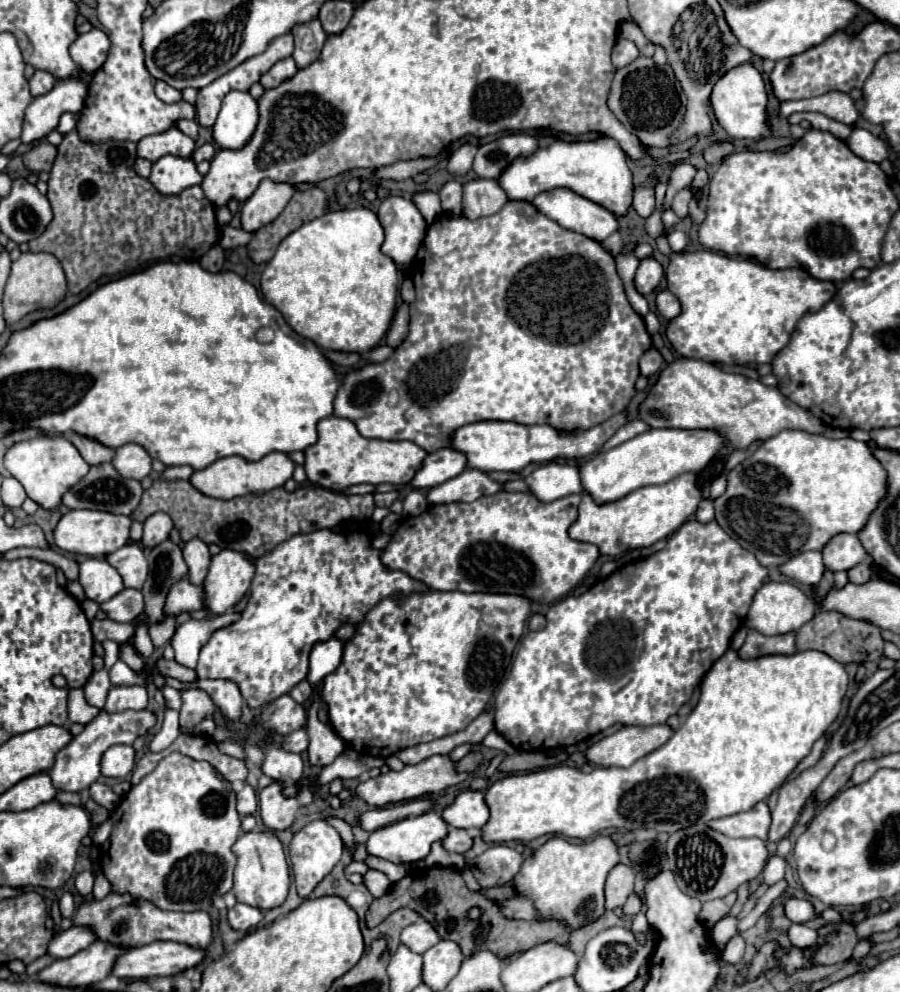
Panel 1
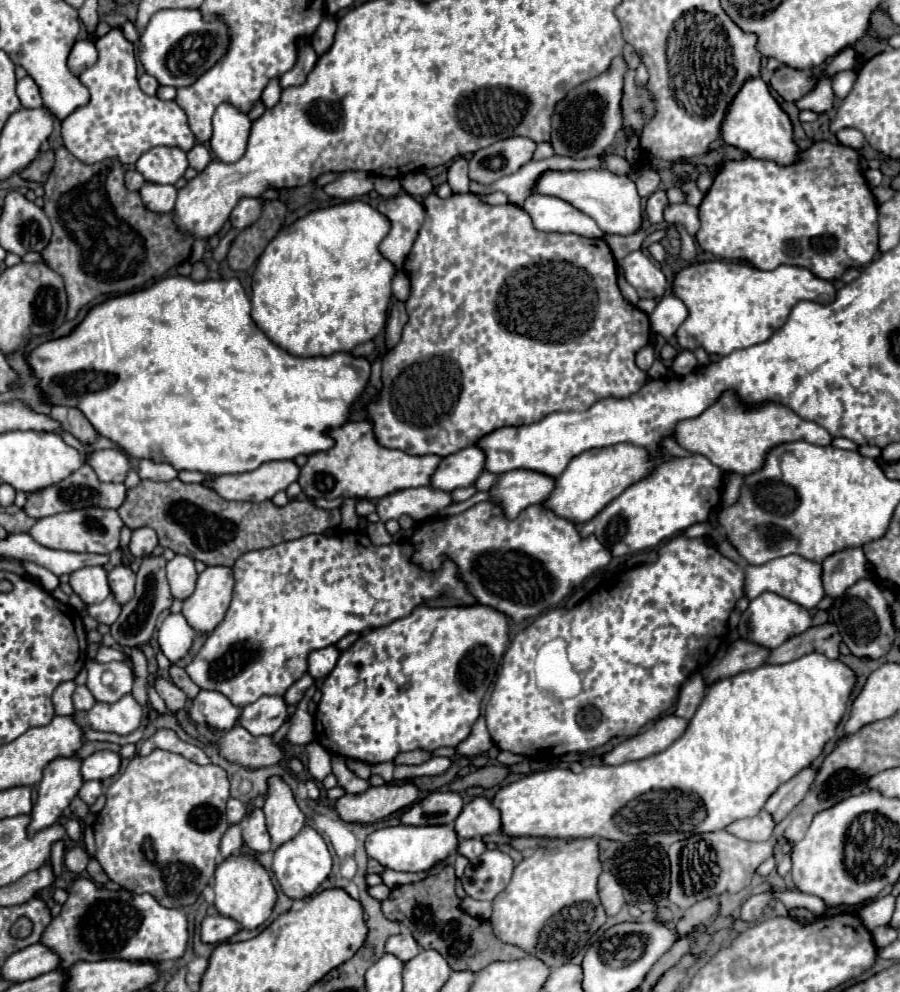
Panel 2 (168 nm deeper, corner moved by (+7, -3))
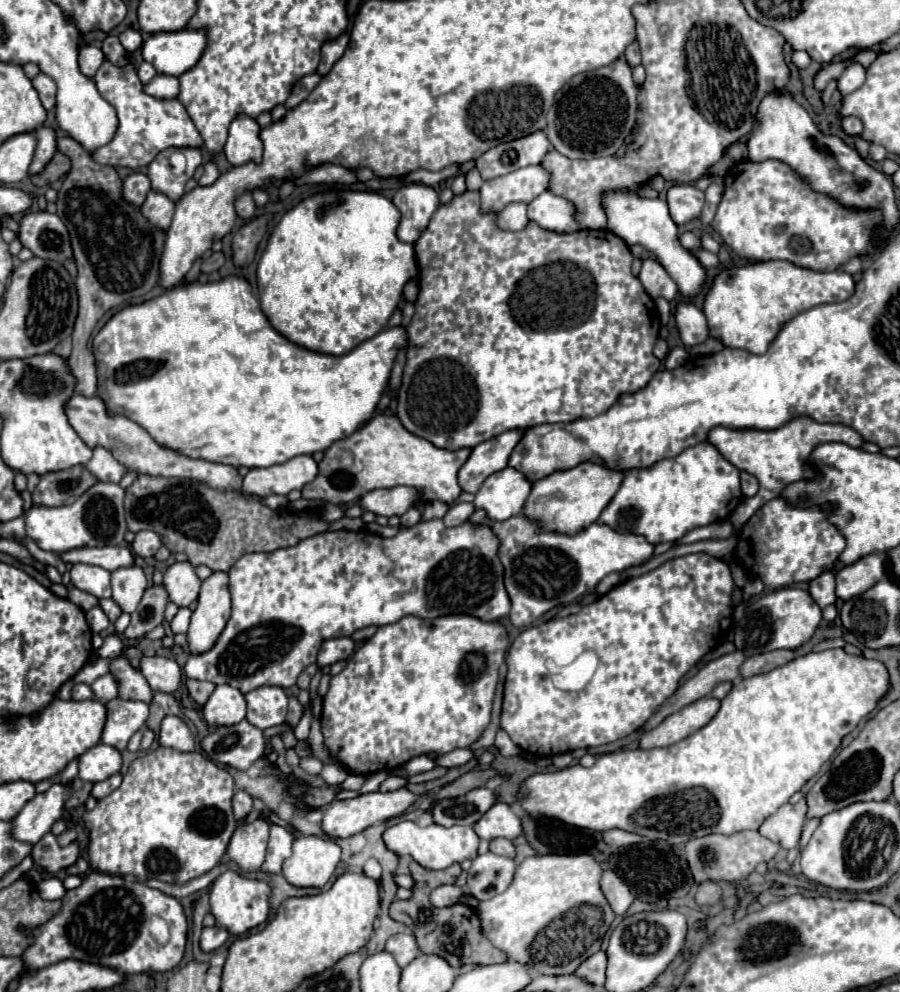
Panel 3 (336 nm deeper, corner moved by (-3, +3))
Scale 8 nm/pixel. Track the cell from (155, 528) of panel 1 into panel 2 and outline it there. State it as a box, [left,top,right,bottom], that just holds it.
[129,528,157,558]

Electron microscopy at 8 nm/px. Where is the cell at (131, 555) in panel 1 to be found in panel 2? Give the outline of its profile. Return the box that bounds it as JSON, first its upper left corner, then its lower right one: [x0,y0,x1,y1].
[109,566,135,604]

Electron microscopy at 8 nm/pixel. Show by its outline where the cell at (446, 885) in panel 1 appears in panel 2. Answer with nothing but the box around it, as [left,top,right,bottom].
[383,866,525,972]

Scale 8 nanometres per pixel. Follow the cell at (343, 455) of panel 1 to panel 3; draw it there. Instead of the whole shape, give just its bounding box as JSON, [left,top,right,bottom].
[303,414,469,504]

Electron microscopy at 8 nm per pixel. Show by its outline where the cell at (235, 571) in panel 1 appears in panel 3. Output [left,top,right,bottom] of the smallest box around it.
[187,572,231,654]

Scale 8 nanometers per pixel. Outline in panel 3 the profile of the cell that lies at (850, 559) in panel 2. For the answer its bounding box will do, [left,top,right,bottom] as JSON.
[837,554,883,600]

